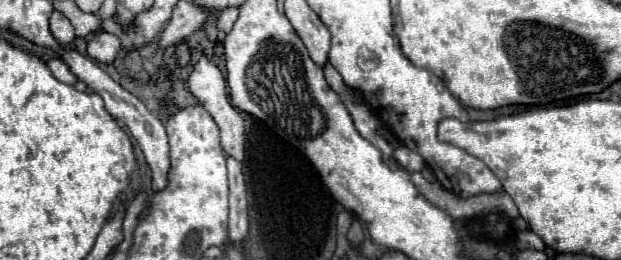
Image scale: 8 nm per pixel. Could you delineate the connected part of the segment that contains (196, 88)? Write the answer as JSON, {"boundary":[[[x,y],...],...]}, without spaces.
{"boundary":[[[201,57],[201,61],[193,67],[191,75],[189,75],[189,89],[191,93],[199,99],[199,103],[209,111],[209,115],[215,119],[215,123],[219,125],[219,141],[221,141],[221,149],[225,151],[225,155],[235,157],[237,161],[243,161],[245,155],[245,135],[243,135],[243,119],[241,113],[231,105],[229,95],[227,95],[227,83],[223,73],[217,69],[215,63],[211,63],[209,59]]]}

